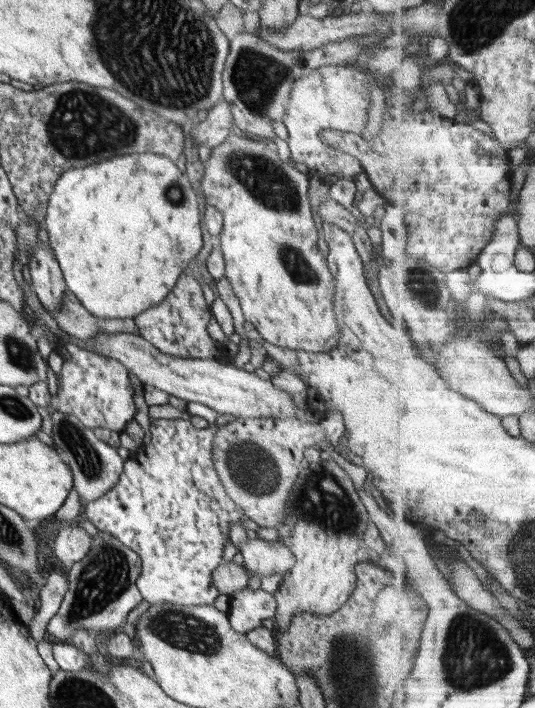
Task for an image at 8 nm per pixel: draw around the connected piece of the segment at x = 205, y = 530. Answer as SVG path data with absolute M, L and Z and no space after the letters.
M151 419L150 442L132 453L131 465L124 469L116 487L86 505L86 518L140 556L141 573L136 581L142 598L150 604L213 605L219 590L213 583L213 570L223 562L224 545L230 538L230 524L248 520L228 498L213 463L213 438L216 425L195 427L184 419Z

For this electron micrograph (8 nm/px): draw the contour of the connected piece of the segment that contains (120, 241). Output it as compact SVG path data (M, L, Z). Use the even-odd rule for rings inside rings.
M152 153L115 156L110 160L103 160L90 166L84 166L84 168L72 168L63 172L55 182L49 198L48 209L44 212L44 224L42 226L44 230L48 231L50 247L56 261L59 262L68 292L80 300L86 310L103 321L110 318L134 318L137 314L160 304L168 296L168 293L176 287L183 271L190 267L190 263L193 262L203 247L198 194L192 187L188 175L185 171L180 170L172 159Z

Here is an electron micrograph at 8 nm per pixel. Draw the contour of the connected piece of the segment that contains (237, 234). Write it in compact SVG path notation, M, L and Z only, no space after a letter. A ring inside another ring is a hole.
M234 135L212 148L212 155L203 163L202 194L222 212L220 250L224 256L225 276L232 285L242 312L254 324L266 342L282 349L326 353L332 351L341 337L341 328L334 314L336 282L326 259L318 250L318 230L308 199L309 176L280 159L274 145Z

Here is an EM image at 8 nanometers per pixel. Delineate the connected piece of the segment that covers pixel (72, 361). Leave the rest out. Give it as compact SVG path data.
M63 341L54 348L62 356L62 371L60 385L56 395L52 395L47 410L51 416L53 412L68 413L77 416L88 428L108 428L122 432L136 414L134 405L134 389L130 384L128 370L103 356L78 348L76 345Z

